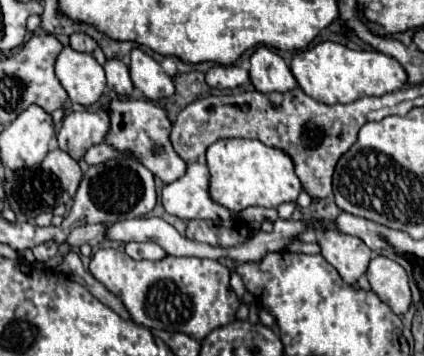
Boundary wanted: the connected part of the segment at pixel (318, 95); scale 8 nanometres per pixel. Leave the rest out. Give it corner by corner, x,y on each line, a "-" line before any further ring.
319,43
311,49
297,51
291,59
291,71
299,87
321,103
351,103
365,95
381,97
405,85
405,69
389,55
379,51
353,51
341,43

